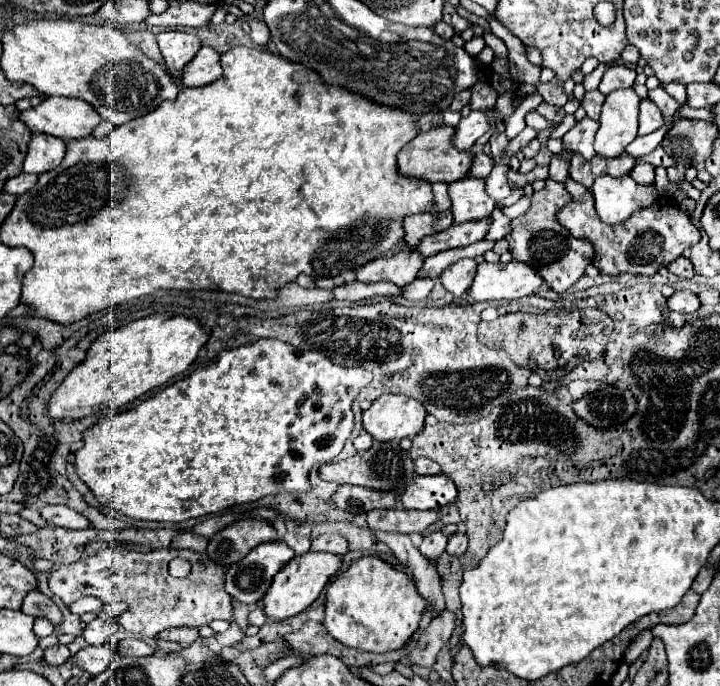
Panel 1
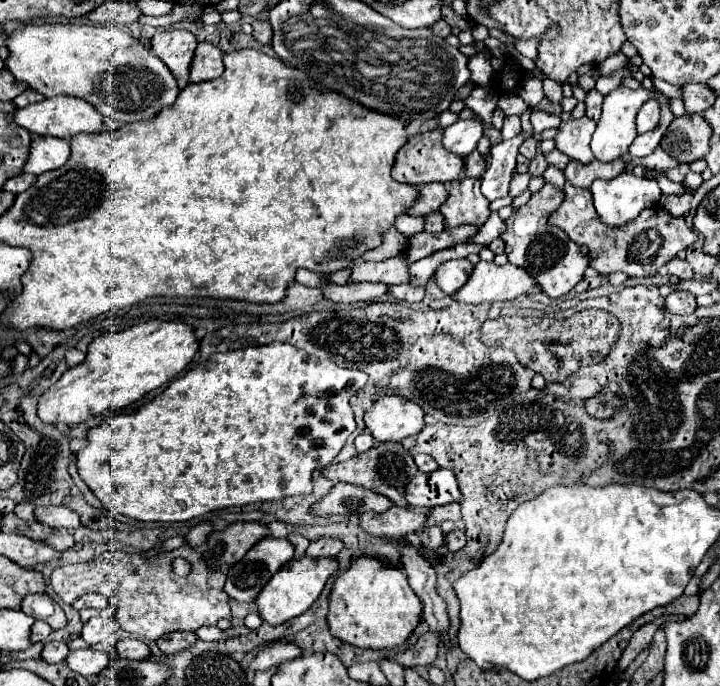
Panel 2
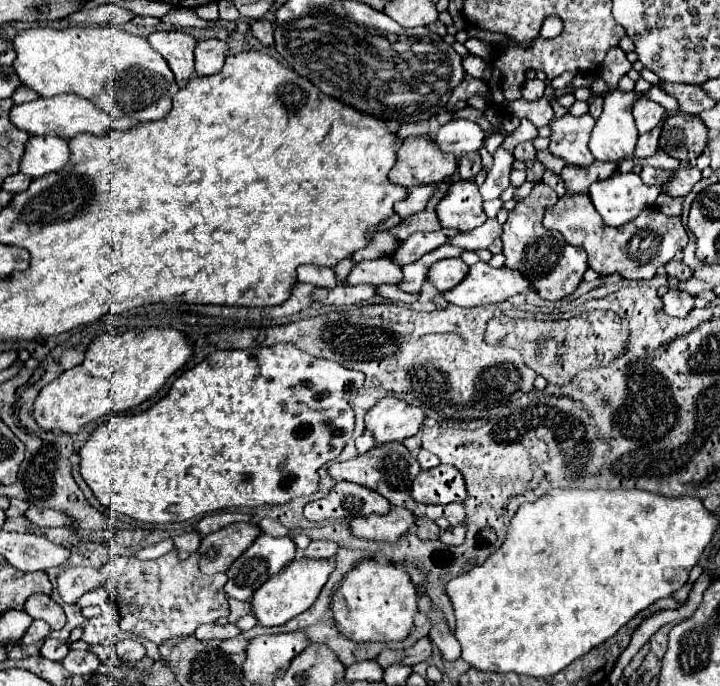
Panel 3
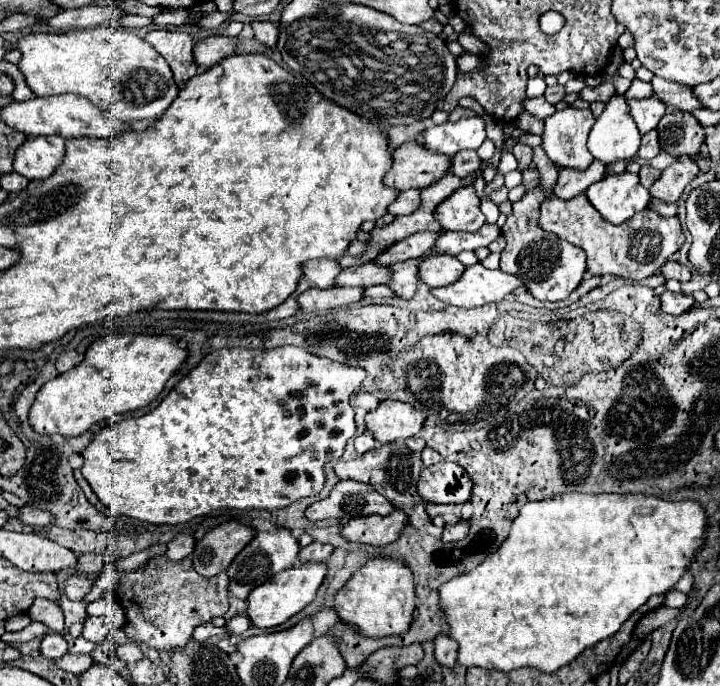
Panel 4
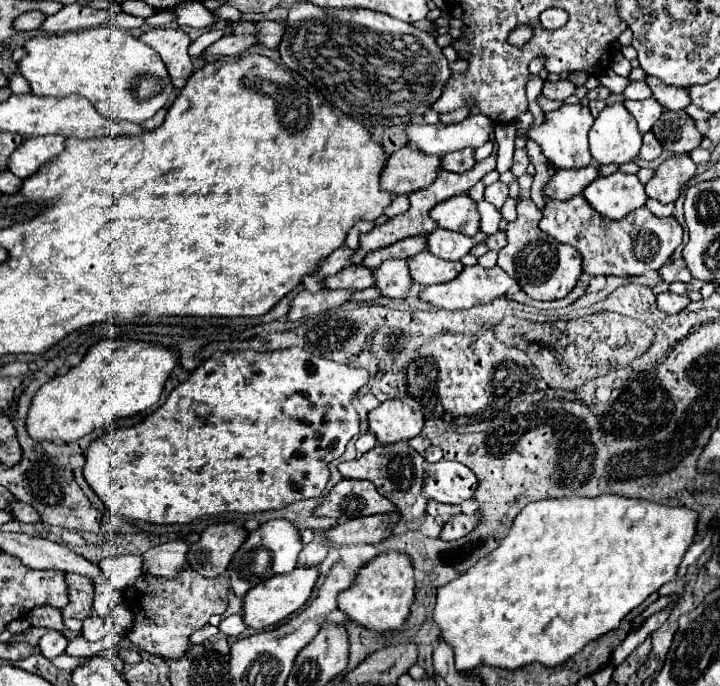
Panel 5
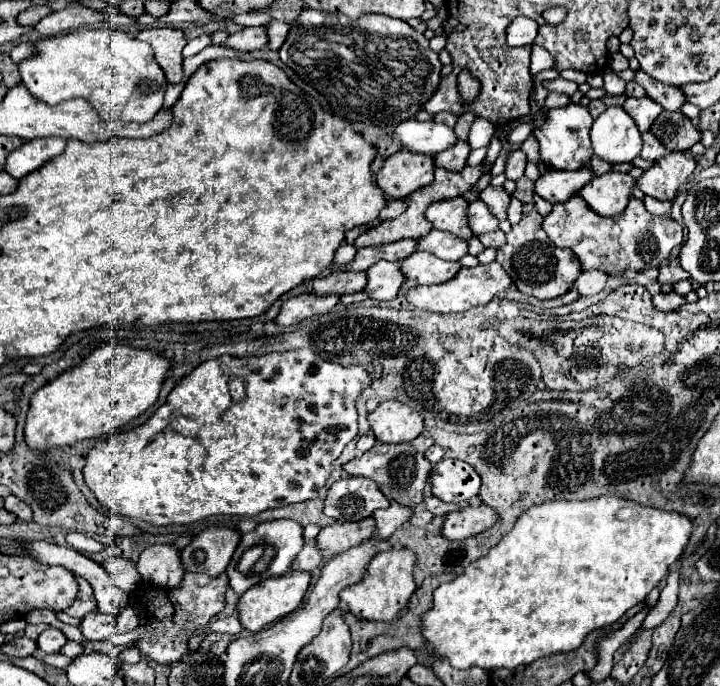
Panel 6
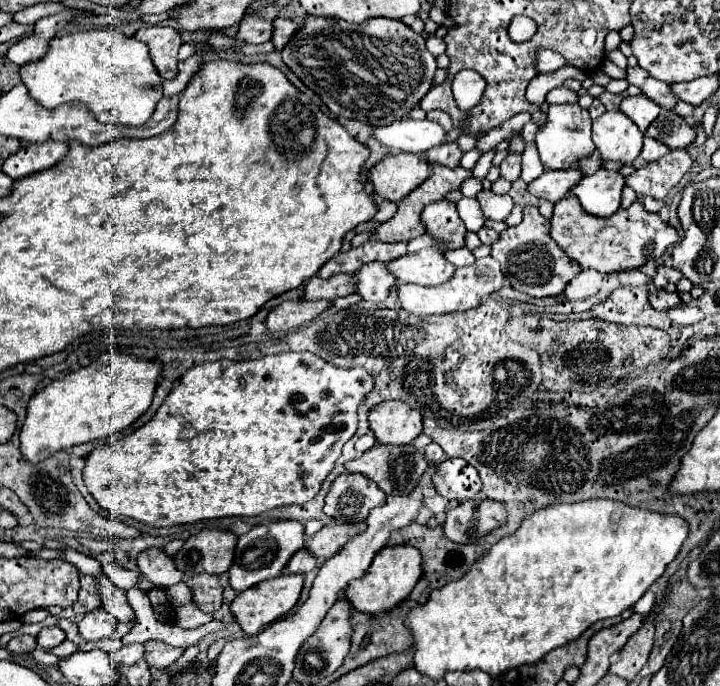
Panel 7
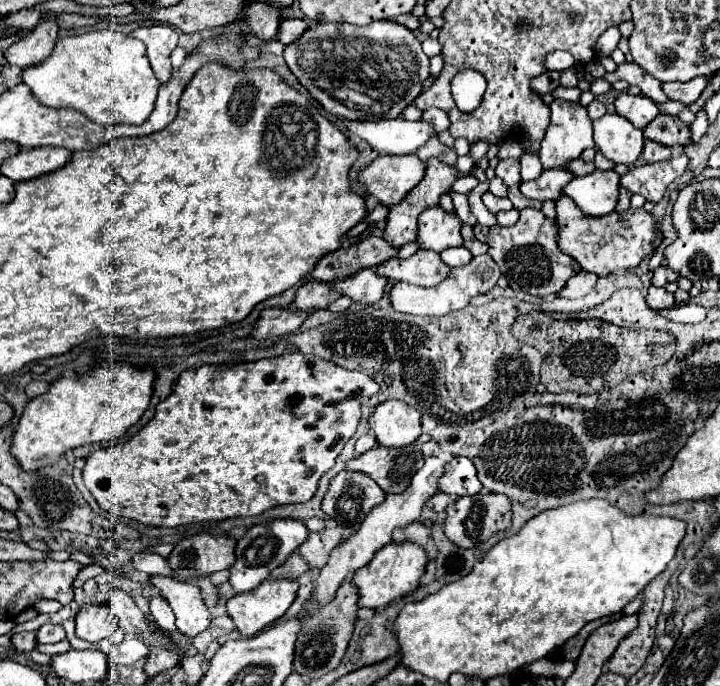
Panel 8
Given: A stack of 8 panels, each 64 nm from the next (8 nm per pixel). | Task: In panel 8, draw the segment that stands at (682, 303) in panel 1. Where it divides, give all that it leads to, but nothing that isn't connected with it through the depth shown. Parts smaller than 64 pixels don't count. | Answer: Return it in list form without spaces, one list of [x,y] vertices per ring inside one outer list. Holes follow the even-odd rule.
[[[650,286],[650,288],[648,288],[646,302],[648,302],[648,306],[650,306],[652,310],[666,310],[666,308],[674,306],[674,294],[666,292],[666,288]]]

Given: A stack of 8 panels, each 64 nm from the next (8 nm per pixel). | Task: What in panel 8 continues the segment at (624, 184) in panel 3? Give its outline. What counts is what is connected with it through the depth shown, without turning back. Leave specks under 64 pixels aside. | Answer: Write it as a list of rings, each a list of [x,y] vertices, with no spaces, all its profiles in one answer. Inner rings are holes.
[[[594,170],[588,176],[572,178],[562,192],[588,216],[610,214],[618,202],[620,176],[614,170]]]

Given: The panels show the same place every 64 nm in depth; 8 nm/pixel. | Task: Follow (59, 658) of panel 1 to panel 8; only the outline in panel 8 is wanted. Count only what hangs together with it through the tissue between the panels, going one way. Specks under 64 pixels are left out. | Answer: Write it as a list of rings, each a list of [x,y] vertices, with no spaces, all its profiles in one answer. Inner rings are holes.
[[[44,624],[38,632],[36,632],[36,640],[42,644],[54,644],[64,640],[64,628],[60,624]]]

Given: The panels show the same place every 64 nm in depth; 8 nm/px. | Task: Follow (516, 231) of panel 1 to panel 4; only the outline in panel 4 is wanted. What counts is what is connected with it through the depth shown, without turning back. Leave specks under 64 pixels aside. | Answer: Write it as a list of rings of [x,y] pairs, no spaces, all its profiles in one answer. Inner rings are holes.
[[[534,188],[522,196],[522,200],[514,202],[514,212],[506,218],[502,228],[502,236],[506,238],[506,248],[500,254],[500,270],[514,274],[522,280],[526,290],[538,300],[566,300],[570,292],[580,284],[582,274],[586,272],[586,254],[560,240],[558,236],[544,232],[538,226],[540,220],[540,202],[550,198],[552,192],[544,194],[540,188]]]

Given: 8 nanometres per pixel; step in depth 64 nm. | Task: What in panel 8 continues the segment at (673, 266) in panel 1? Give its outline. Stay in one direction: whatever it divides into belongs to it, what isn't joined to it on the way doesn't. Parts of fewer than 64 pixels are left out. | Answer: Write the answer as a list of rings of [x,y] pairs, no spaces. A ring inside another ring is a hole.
[[[658,266],[656,270],[654,270],[654,278],[652,278],[652,284],[654,286],[664,286],[664,284],[668,284],[668,282],[676,282],[680,276],[674,272],[674,270],[670,270],[668,266]]]

